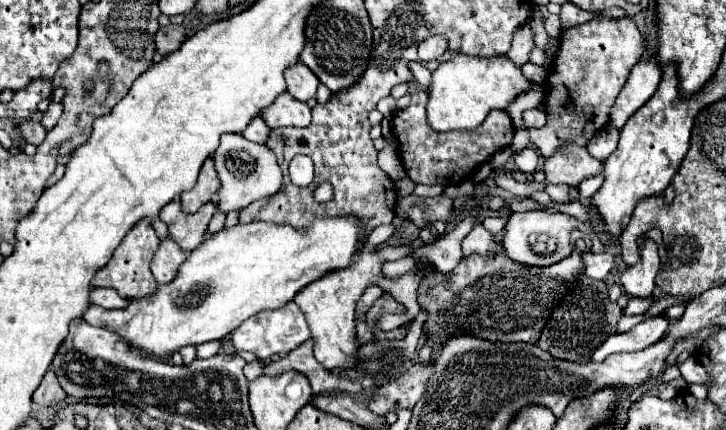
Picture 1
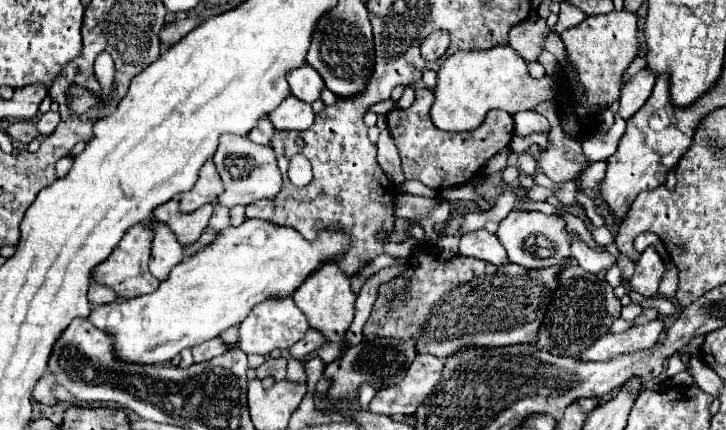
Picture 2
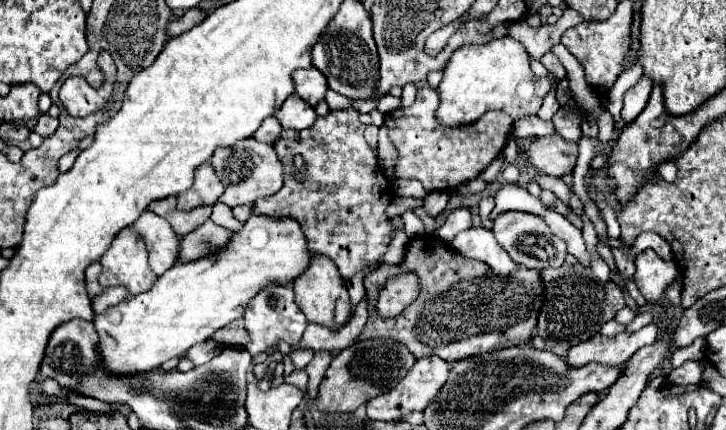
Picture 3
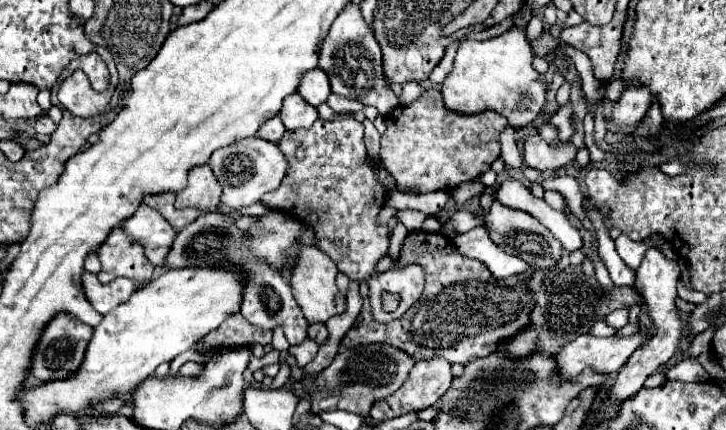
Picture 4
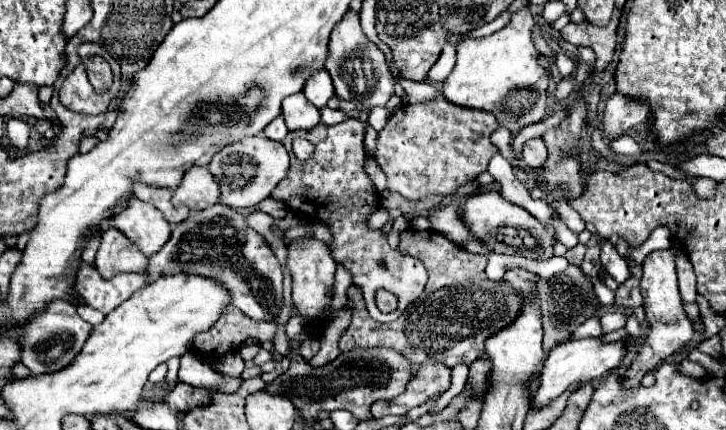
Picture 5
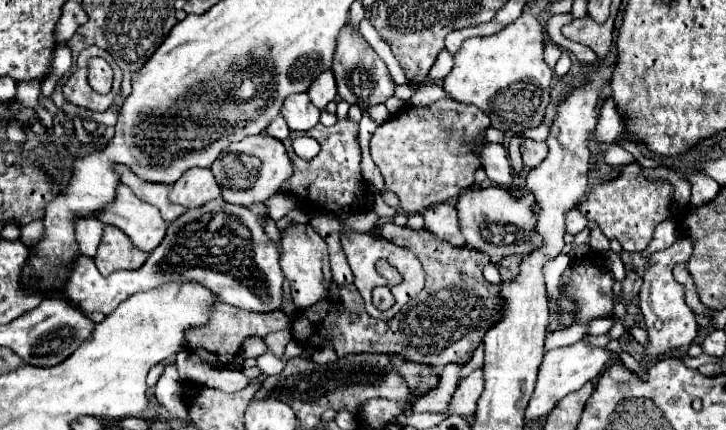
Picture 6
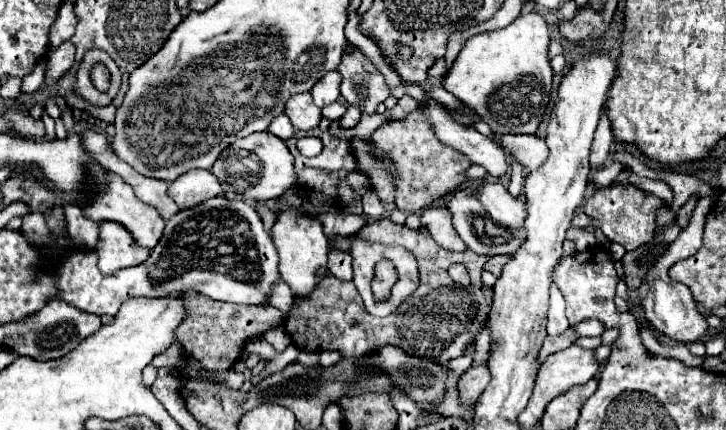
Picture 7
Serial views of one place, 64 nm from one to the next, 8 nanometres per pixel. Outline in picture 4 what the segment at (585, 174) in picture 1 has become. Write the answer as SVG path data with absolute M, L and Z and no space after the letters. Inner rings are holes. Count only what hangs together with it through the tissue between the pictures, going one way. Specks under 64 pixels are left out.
M538 134L524 144L524 162L526 166L540 172L556 172L566 168L576 158L576 146L572 142L562 142L556 138L556 144L542 140Z

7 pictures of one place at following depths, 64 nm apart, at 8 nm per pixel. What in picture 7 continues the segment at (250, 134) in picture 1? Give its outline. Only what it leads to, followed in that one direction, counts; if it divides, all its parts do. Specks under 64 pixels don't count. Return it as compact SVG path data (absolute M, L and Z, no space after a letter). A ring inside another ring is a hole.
M280 114L280 116L276 116L276 118L272 120L272 124L268 126L268 132L272 132L274 136L278 136L280 140L288 140L288 138L294 134L294 128L292 128L288 116Z

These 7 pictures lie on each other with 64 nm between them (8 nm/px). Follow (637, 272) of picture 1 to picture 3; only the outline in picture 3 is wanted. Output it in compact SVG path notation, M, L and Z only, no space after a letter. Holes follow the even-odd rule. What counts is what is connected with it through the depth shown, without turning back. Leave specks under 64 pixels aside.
M644 250L638 258L636 258L636 274L634 274L634 282L640 290L640 294L648 300L648 302L662 302L664 300L664 292L666 286L680 274L678 264L666 262L662 260L654 250Z

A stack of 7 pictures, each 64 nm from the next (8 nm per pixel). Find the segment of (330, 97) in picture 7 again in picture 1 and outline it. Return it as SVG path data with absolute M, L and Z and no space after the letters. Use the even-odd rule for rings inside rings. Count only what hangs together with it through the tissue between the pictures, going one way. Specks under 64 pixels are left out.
M292 64L284 70L286 76L286 90L300 102L306 102L310 98L316 96L316 88L320 84L320 80L316 78L316 74L312 74L312 70L304 64Z

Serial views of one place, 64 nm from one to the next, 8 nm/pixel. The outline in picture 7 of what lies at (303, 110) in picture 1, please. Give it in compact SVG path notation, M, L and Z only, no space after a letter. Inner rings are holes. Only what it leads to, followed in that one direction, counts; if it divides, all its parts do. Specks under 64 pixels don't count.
M304 92L304 94L294 94L290 96L290 100L286 102L284 114L290 118L292 126L298 130L310 130L316 128L322 114L320 108L312 102L312 94Z

